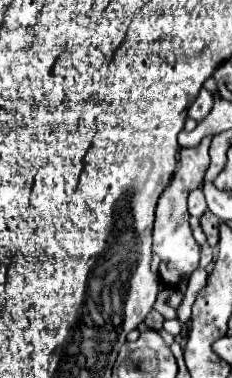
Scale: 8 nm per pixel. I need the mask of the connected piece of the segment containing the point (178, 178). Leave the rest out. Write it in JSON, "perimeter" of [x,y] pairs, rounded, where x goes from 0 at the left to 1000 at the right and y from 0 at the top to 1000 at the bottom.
{"perimeter":[[[909,360],[875,365],[858,386],[841,392],[780,392],[772,402],[772,439],[737,471],[737,487],[711,497],[677,534],[677,561],[668,561],[668,608],[659,608],[659,672],[694,683],[685,704],[685,730],[711,751],[763,757],[772,735],[789,725],[823,725],[858,704],[858,672],[866,656],[849,651],[823,603],[815,603],[815,561],[806,561],[806,519],[823,503],[858,497],[875,481],[875,466],[892,455],[892,397],[901,397]]]}

